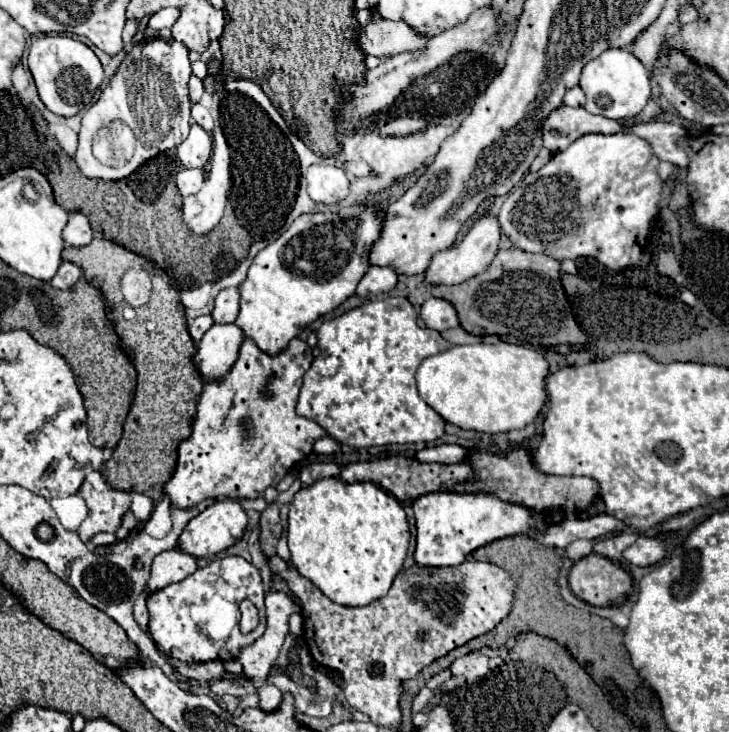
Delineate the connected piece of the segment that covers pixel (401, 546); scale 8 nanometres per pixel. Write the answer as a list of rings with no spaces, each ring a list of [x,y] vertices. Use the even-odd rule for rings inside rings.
[[[324,478],[296,492],[294,502],[288,512],[288,548],[292,554],[292,564],[296,570],[318,586],[332,602],[342,606],[368,606],[370,602],[382,598],[396,574],[402,570],[404,558],[408,554],[408,520],[398,504],[386,490],[370,482],[340,482],[338,478]]]

